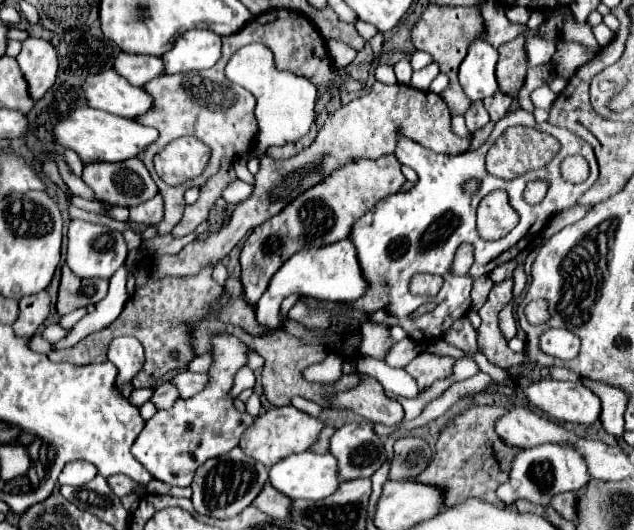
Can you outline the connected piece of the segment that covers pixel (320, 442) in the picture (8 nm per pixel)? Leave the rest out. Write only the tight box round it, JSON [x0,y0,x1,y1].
[311,426,335,454]

